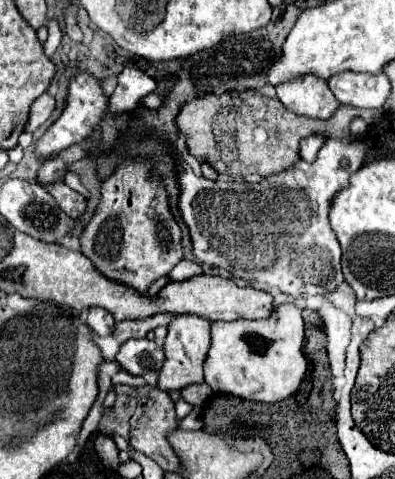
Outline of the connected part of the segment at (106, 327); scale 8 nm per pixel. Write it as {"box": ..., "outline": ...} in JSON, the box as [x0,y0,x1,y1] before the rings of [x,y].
{"box":[88,306,114,336],"outline":[[[94,306],[88,310],[88,326],[98,334],[98,336],[106,336],[114,330],[114,318],[108,310],[100,308],[100,306]]]}

